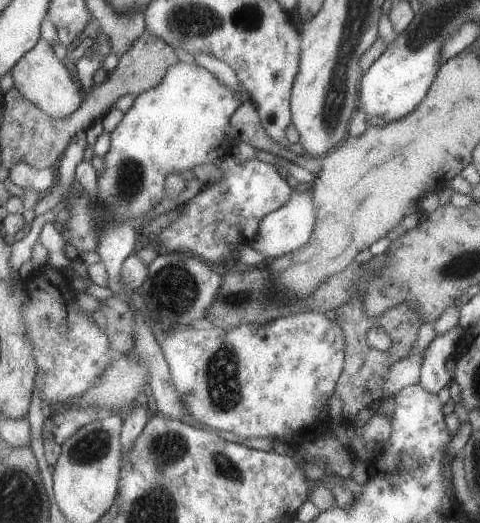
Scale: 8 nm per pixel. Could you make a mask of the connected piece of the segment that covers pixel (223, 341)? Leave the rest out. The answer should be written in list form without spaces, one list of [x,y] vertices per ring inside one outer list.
[[[143,218],[104,225],[98,233],[95,251],[108,274],[106,286],[113,295],[126,300],[132,309],[139,311],[144,323],[150,328],[167,361],[172,385],[192,420],[217,433],[228,432],[243,438],[275,437],[292,449],[321,437],[330,426],[327,400],[334,393],[336,380],[344,365],[344,336],[336,320],[326,318],[319,311],[301,310],[271,319],[262,325],[243,323],[225,331],[207,324],[195,327],[172,324],[164,327],[149,312],[142,290],[128,289],[120,279],[122,262],[139,246],[137,229],[141,224]]]

